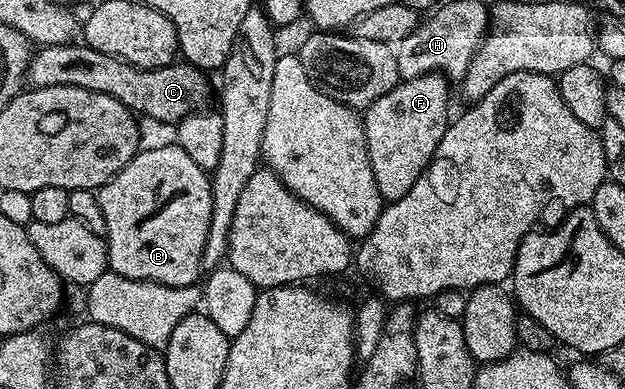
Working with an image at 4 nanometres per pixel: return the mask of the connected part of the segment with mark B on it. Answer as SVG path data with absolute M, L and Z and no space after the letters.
M176 142L138 150L135 158L127 161L127 165L97 191L99 209L103 209L103 218L107 221L107 233L103 238L109 254L109 270L128 279L172 287L194 286L203 275L203 245L207 245L207 229L211 229L210 178L210 172L199 169Z

